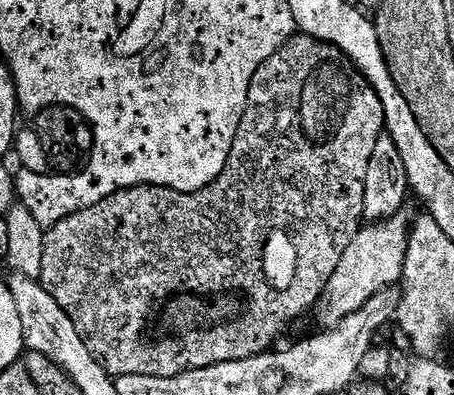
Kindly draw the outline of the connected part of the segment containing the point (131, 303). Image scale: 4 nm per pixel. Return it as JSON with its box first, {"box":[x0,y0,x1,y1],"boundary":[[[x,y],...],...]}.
{"box":[39,34,385,377],"boundary":[[[297,34],[279,47],[254,73],[248,107],[240,122],[228,163],[210,185],[194,193],[182,193],[169,187],[127,187],[114,193],[90,209],[82,209],[44,232],[42,273],[39,282],[52,294],[54,301],[74,321],[80,335],[104,370],[113,377],[145,375],[146,377],[174,377],[194,369],[218,365],[226,361],[242,361],[263,355],[272,343],[299,315],[321,302],[342,253],[359,233],[364,218],[364,182],[370,169],[370,157],[385,134],[384,106],[378,93],[357,70],[355,64],[334,43],[316,39],[312,35]]]}

